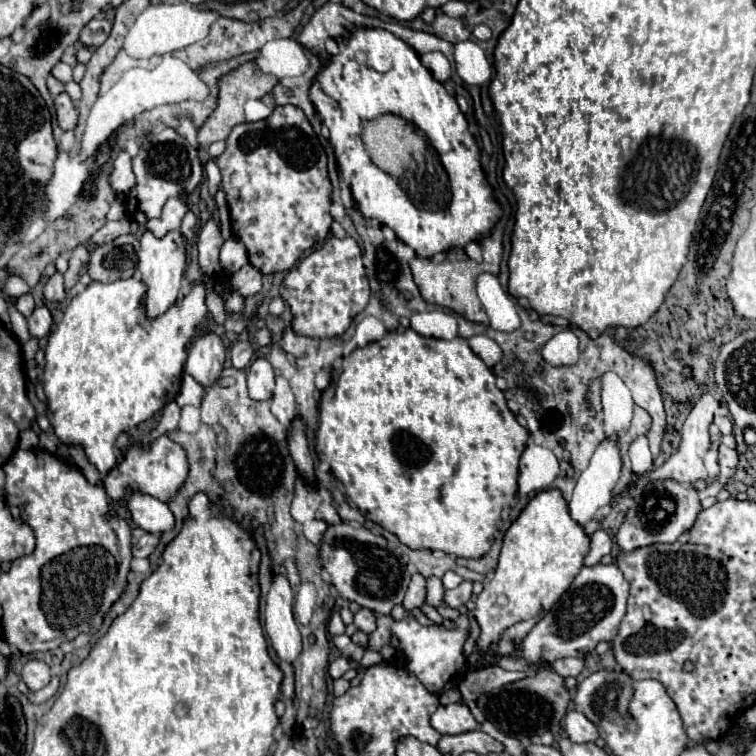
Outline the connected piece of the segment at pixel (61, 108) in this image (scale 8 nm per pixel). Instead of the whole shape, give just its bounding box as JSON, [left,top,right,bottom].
[54,93,78,129]

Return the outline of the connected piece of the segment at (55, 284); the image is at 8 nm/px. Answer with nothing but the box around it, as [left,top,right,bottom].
[44,273,66,303]

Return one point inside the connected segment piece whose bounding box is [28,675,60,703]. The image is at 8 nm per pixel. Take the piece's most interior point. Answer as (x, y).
(44, 694)

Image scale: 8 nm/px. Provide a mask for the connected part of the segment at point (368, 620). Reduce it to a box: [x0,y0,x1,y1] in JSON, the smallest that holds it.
[354,609,376,633]

